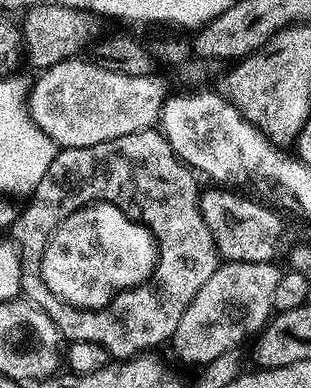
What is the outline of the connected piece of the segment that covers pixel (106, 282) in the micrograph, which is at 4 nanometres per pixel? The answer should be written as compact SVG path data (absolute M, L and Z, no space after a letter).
M109 203L88 204L60 223L48 239L40 262L40 276L55 296L84 310L104 308L124 291L141 285L157 268L155 235Z

